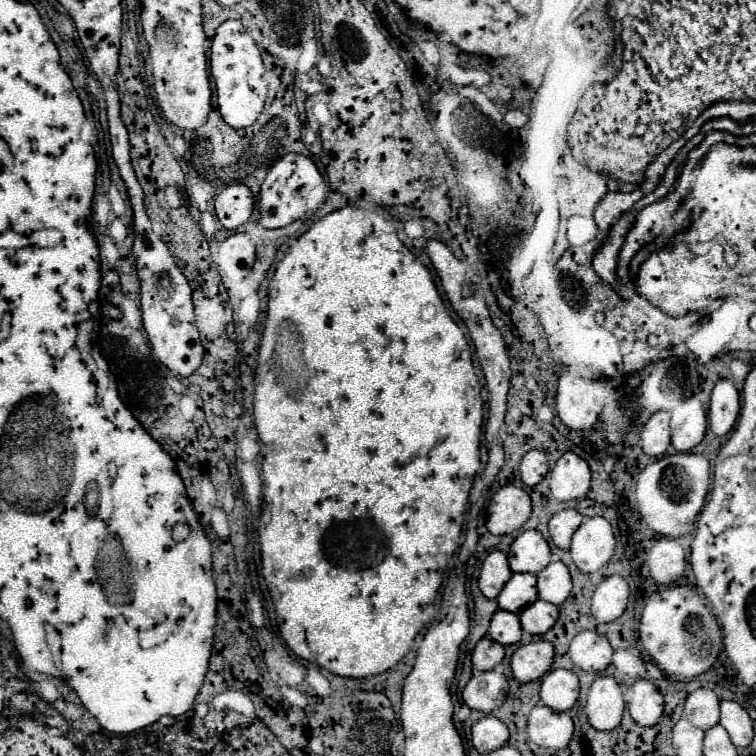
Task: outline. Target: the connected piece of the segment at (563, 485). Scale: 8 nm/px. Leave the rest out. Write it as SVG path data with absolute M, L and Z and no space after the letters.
M572 451L564 453L550 471L550 491L560 502L585 497L590 485L588 463Z

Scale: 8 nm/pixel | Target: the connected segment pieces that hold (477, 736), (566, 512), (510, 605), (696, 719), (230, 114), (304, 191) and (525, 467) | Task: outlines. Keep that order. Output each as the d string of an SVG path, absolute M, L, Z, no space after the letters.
M484 715L472 725L472 745L478 753L490 753L492 749L500 747L506 739L508 727L492 715Z
M560 509L552 515L550 523L548 523L548 531L552 541L560 547L560 549L568 549L570 545L570 537L572 533L578 529L578 525L582 523L582 515L574 509Z
M514 573L502 587L500 595L496 597L496 603L504 611L520 611L522 607L530 605L536 595L536 577L532 573Z
M696 689L686 697L686 707L684 715L690 719L692 725L700 729L710 729L712 725L718 723L720 719L720 709L718 709L718 697L712 689Z
M228 19L222 23L222 27L216 29L216 35L210 47L210 73L216 85L218 111L222 115L222 121L234 129L250 127L258 119L258 115L264 111L268 87L266 87L260 49L252 41L244 25L240 25L240 21Z
M288 153L281 157L270 167L262 187L260 187L260 195L258 195L258 223L256 229L263 231L265 229L278 229L278 227L286 227L292 221L296 221L298 217L302 217L306 213L306 195L310 193L310 189L314 189L316 185L322 183L322 177L316 169L316 165L298 153Z
M538 449L528 451L520 463L520 479L532 487L540 483L546 477L546 473L548 473L548 457Z

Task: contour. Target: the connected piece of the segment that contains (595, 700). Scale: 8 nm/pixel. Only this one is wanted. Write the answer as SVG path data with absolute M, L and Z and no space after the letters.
M596 677L590 685L584 711L588 715L588 723L594 729L614 729L620 723L624 711L624 697L618 683L612 677Z

